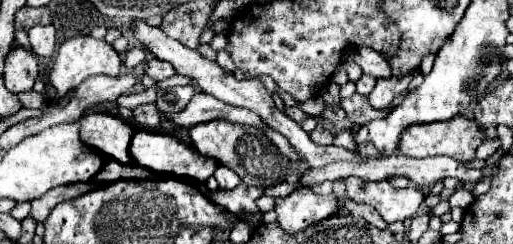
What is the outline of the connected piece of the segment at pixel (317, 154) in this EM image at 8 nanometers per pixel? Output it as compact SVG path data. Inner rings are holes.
M138 20L138 24L134 26L134 36L136 40L140 40L144 44L146 50L150 50L158 60L166 60L174 66L174 70L182 76L188 76L192 78L202 92L206 94L212 94L214 98L226 102L226 104L232 104L232 106L242 106L242 108L248 108L252 112L256 112L272 130L278 130L280 134L284 134L290 144L294 146L294 150L304 158L304 162L308 162L312 168L322 168L326 164L332 164L332 162L338 162L338 160L348 160L348 162L362 162L362 158L352 152L352 150L346 150L346 148L338 148L338 146L318 146L310 140L310 136L294 122L290 120L282 110L276 108L274 100L272 100L272 94L264 88L264 84L258 80L258 78L248 78L248 80L236 80L232 72L224 70L222 66L218 66L218 62L210 62L206 60L198 50L190 50L182 44L178 44L178 40L174 38L168 38L160 28L154 28L154 26L148 26L144 20Z

